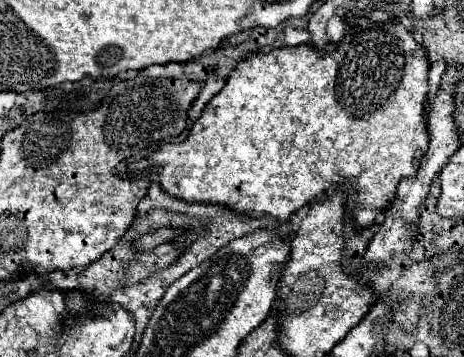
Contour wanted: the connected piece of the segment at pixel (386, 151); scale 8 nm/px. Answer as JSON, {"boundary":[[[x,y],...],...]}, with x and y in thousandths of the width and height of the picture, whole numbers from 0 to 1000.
{"boundary":[[[864,53],[834,59],[834,64],[782,64],[774,76],[765,76],[761,64],[761,76],[752,76],[752,87],[739,98],[731,120],[709,120],[700,137],[679,137],[653,120],[640,132],[584,137],[580,148],[541,148],[532,165],[524,165],[511,182],[511,193],[489,221],[485,244],[468,266],[459,266],[455,283],[442,294],[442,305],[433,311],[433,328],[425,333],[425,361],[412,361],[403,395],[379,406],[373,401],[349,406],[323,443],[321,457],[323,465],[341,473],[347,524],[356,524],[356,535],[364,535],[369,546],[386,557],[399,557],[407,569],[420,569],[420,563],[476,569],[502,591],[532,597],[541,608],[588,602],[601,619],[619,619],[619,608],[631,591],[683,557],[683,546],[700,541],[713,513],[739,513],[735,501],[761,501],[769,513],[769,552],[774,552],[769,580],[761,585],[765,630],[774,641],[791,641],[808,625],[813,602],[851,552],[860,507],[869,496],[894,496],[903,473],[903,451],[912,429],[920,423],[920,406],[925,406],[925,367],[920,367],[920,333],[916,333],[916,283],[925,261],[920,227],[925,227],[920,148],[912,143],[912,126],[894,115],[890,87],[877,81]]]}

